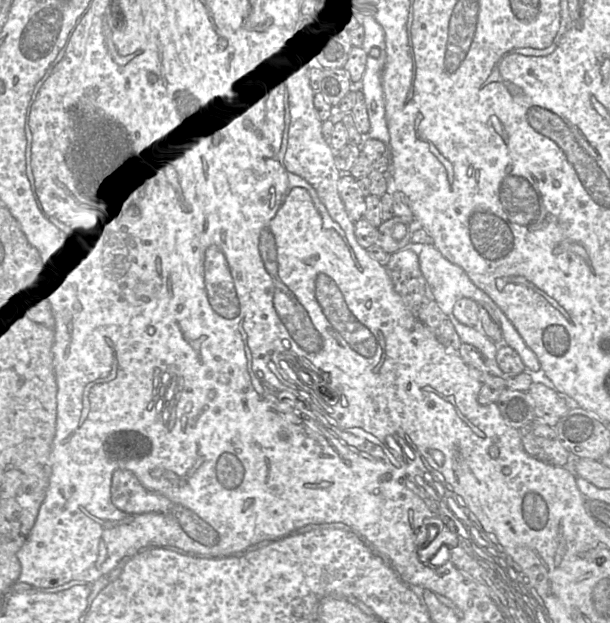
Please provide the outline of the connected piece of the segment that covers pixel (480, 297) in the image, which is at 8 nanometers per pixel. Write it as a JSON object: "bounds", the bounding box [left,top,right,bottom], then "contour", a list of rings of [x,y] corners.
{"bounds":[417,244,500,317],"contour":[[[433,244],[419,246],[417,254],[420,270],[428,286],[428,298],[434,299],[447,316],[455,317],[453,306],[458,299],[464,297],[475,300],[479,305],[490,306],[496,316],[500,312],[489,295]]]}

